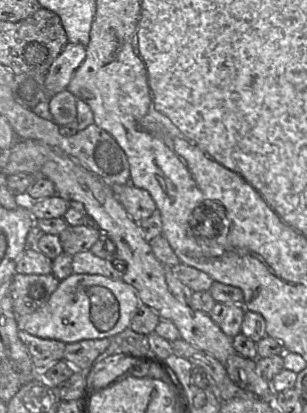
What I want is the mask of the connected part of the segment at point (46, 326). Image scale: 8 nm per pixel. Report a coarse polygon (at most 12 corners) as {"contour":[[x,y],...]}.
{"contour":[[75,274],[17,316],[64,343],[113,337],[141,304],[122,279]]}

